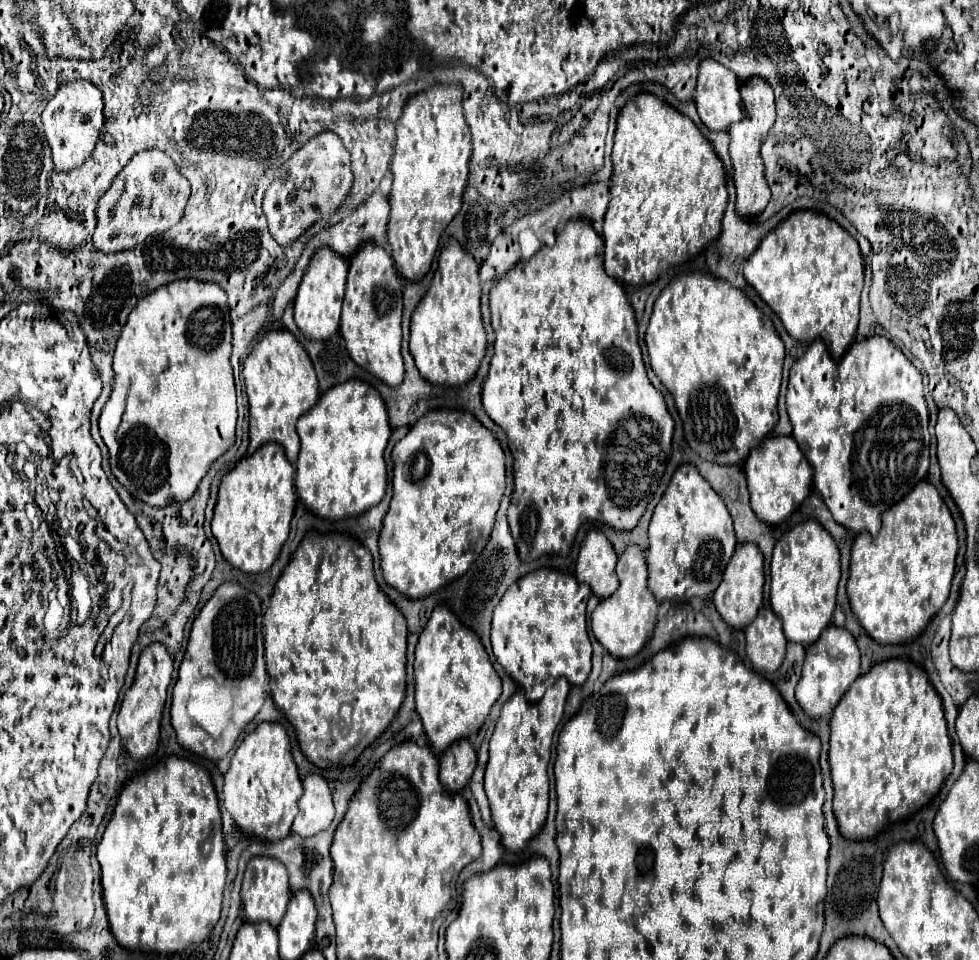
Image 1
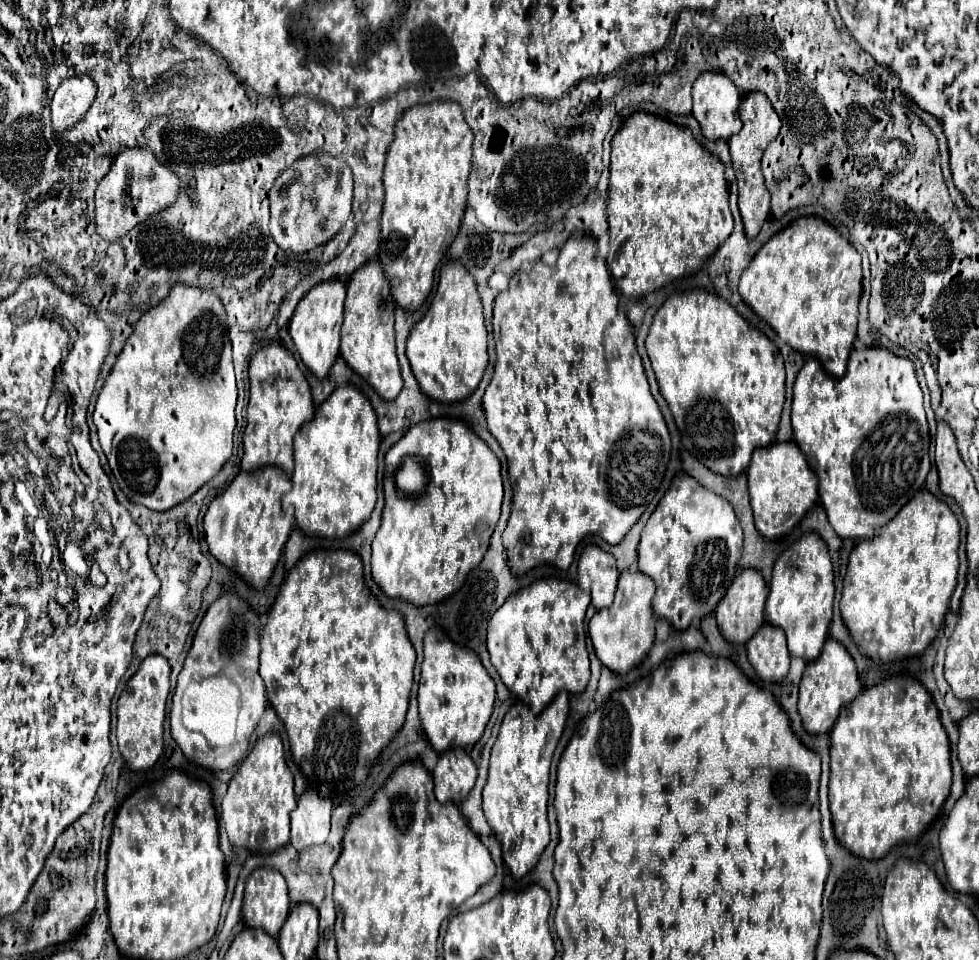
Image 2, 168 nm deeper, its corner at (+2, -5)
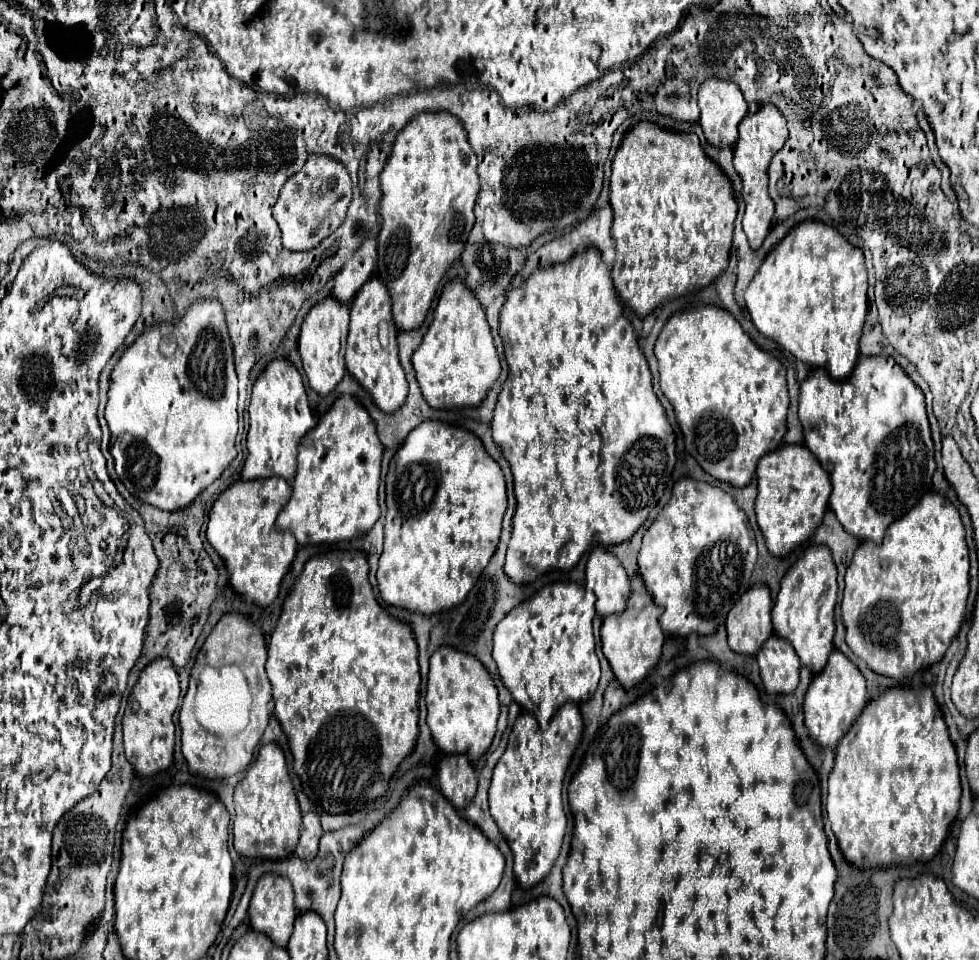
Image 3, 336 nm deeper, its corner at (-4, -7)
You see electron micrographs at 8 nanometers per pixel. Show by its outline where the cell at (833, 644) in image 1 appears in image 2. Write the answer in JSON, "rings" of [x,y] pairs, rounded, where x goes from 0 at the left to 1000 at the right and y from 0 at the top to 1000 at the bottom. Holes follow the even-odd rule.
{"rings":[[[844,666],[842,676],[834,689],[827,689],[821,697],[821,705],[817,711],[817,728],[815,728],[815,743],[819,747],[819,755],[829,766],[842,766],[850,761],[858,739],[868,734],[874,724],[878,722],[880,714],[876,709],[874,693],[868,680],[852,666]]]}

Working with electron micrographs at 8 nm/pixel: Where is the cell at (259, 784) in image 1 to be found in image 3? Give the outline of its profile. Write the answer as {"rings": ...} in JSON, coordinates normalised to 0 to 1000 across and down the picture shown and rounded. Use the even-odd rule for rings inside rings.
{"rings":[[[272,774],[266,778],[261,793],[253,799],[249,811],[239,824],[239,855],[237,872],[239,884],[247,893],[268,893],[268,895],[292,895],[300,889],[306,870],[308,847],[300,826],[300,818],[294,809],[292,791],[282,774]]]}

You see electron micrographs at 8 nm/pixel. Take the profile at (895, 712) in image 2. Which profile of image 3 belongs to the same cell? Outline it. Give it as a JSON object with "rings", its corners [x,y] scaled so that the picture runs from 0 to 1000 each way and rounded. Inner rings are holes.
{"rings":[[[915,716],[915,718],[907,718],[903,720],[897,728],[889,730],[883,741],[874,747],[874,751],[870,753],[868,761],[860,768],[860,772],[854,778],[854,795],[852,801],[848,805],[846,811],[846,836],[844,836],[844,845],[846,845],[846,855],[850,859],[850,866],[858,878],[858,886],[864,891],[864,895],[876,903],[909,903],[909,901],[932,901],[934,897],[950,897],[954,893],[954,889],[960,884],[960,880],[966,874],[968,861],[970,857],[977,853],[979,847],[979,834],[983,828],[983,820],[981,820],[981,807],[979,807],[979,795],[977,795],[977,782],[974,776],[968,768],[968,759],[962,747],[962,741],[952,724],[950,716],[940,716],[940,718],[932,718],[932,716]]]}

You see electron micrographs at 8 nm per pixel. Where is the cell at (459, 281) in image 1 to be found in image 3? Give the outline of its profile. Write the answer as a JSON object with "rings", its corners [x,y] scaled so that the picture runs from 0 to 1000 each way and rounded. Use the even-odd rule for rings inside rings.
{"rings":[[[466,289],[454,297],[439,343],[421,370],[421,380],[431,411],[443,426],[486,424],[509,395],[511,374],[501,349],[501,339],[484,303],[480,303],[472,291]]]}

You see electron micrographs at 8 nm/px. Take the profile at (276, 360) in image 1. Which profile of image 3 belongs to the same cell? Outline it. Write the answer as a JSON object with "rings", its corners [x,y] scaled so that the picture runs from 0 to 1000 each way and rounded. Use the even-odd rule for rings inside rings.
{"rings":[[[280,374],[272,380],[257,403],[257,416],[253,422],[255,447],[251,455],[253,476],[247,489],[247,499],[272,499],[290,497],[294,503],[302,495],[302,468],[306,457],[323,443],[308,391],[296,374]]]}

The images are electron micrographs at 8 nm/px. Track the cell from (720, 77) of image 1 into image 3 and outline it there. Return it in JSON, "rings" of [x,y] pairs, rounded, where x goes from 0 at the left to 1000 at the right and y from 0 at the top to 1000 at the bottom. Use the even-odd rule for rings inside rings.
{"rings":[[[721,82],[713,93],[715,132],[729,153],[748,153],[754,145],[754,128],[764,109],[756,91],[737,82]]]}

